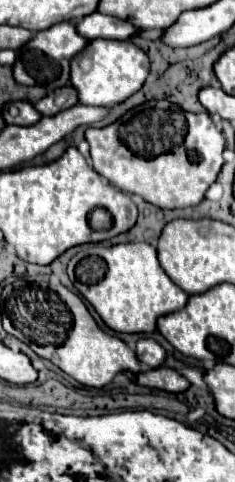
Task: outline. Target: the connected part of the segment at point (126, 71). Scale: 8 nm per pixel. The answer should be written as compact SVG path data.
M90 40L90 44L72 60L70 84L80 94L80 104L116 106L138 92L150 72L150 60L144 50L122 40Z

